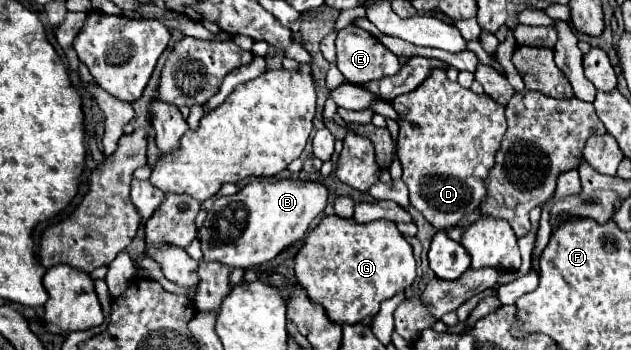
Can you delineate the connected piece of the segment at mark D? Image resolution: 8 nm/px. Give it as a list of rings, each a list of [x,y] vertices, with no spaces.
[[[434,69],[418,89],[410,91],[410,95],[400,95],[398,99],[400,103],[396,113],[400,115],[402,125],[398,135],[398,157],[402,163],[402,181],[410,191],[410,203],[436,229],[452,229],[474,215],[486,195],[484,179],[488,175],[488,169],[494,167],[494,155],[500,149],[500,141],[506,133],[504,107],[494,103],[486,95],[476,95],[470,89],[460,87],[458,81],[450,83],[446,71],[442,69]]]

